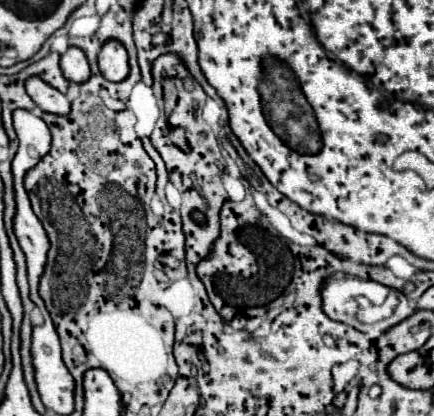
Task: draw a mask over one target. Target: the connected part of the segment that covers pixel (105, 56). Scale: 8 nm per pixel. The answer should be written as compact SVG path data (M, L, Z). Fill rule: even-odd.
M107 40L99 50L99 70L111 82L119 82L129 74L127 50L119 40Z

